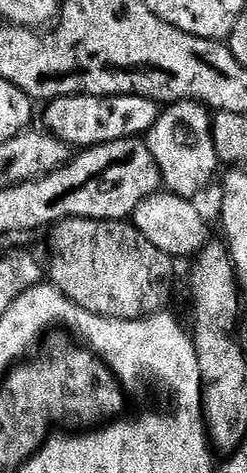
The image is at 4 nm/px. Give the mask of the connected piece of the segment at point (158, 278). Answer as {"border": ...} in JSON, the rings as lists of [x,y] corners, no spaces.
{"border":[[[66,218],[63,222],[57,223],[53,227],[54,235],[50,238],[50,262],[48,258],[48,278],[53,285],[58,287],[64,296],[68,296],[80,308],[92,312],[96,316],[105,318],[119,318],[120,320],[140,320],[141,318],[150,318],[153,314],[161,314],[167,309],[170,297],[174,294],[174,264],[175,259],[166,255],[156,248],[156,245],[146,239],[137,227],[129,221],[109,222],[108,220],[96,220],[95,218]]]}

